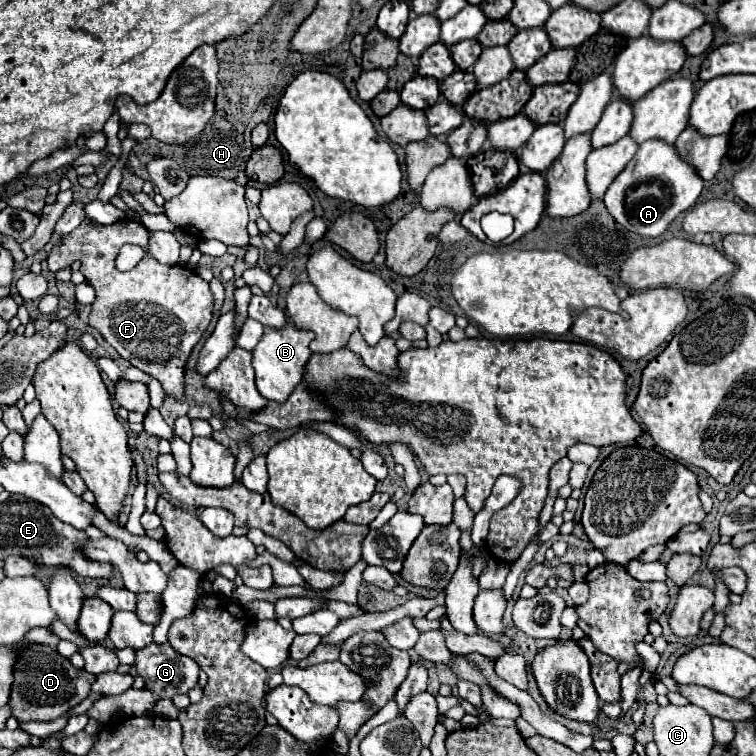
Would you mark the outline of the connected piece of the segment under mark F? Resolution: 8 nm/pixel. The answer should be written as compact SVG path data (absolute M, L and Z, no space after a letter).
M87 217L83 225L69 237L61 237L59 245L51 249L48 268L55 273L66 267L66 257L79 259L81 273L97 293L89 325L133 367L155 377L167 395L181 397L187 353L191 353L211 323L213 295L209 283L187 267L161 265L151 255L145 255L131 271L117 273L115 257L125 243L147 247L149 231L133 219L101 225Z

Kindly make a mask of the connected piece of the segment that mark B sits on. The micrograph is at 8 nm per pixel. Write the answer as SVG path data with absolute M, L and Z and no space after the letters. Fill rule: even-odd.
M291 321L283 329L269 329L269 327L265 329L263 339L253 349L255 383L257 383L259 393L265 399L277 401L277 403L287 401L287 397L293 393L293 389L297 387L297 383L301 383L301 379L305 375L303 367L311 357L311 349L309 349L311 341L313 341L313 333L311 331L299 331L297 327L293 327Z

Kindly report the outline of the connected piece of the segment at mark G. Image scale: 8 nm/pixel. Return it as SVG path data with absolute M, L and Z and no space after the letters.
M151 643L145 649L139 649L135 667L137 667L137 673L145 679L145 687L155 695L159 695L161 699L173 699L177 693L187 693L191 687L197 685L199 665L191 657L179 655L169 643L165 645Z

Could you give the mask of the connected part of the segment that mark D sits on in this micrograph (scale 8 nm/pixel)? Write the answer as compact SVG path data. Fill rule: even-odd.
M29 643L25 645L25 649L19 655L19 661L15 665L15 681L13 681L13 689L11 689L11 709L13 709L13 717L17 717L17 721L53 721L59 715L63 715L65 711L69 711L71 707L79 705L91 691L91 683L97 677L87 673L85 669L75 669L71 665L69 659L61 657L57 651L53 651L47 645L35 645Z

